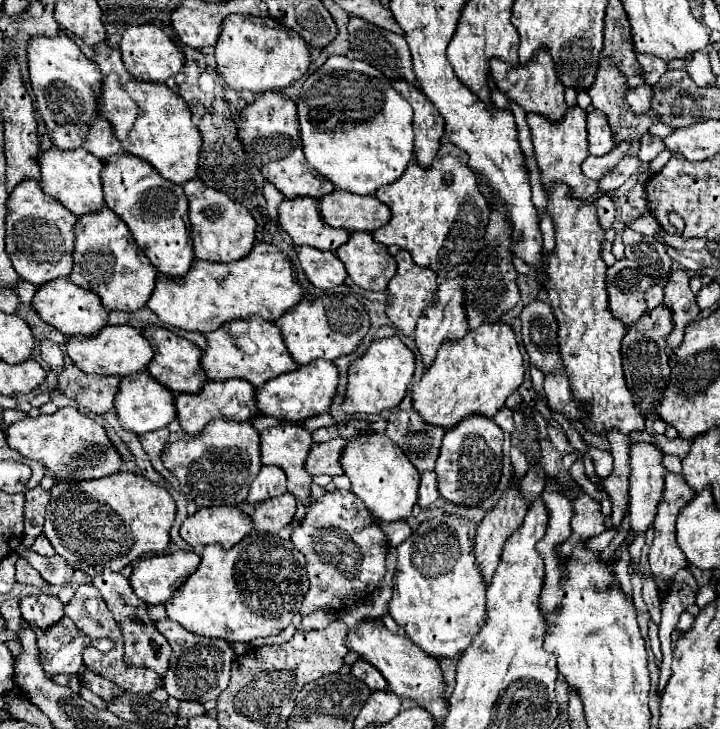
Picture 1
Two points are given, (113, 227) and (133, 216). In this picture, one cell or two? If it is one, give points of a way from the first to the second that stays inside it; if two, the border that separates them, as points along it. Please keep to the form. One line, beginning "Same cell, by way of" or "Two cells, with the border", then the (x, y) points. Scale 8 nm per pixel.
Two cells, with the border (105, 205), (126, 223), (136, 244), (156, 267), (157, 273)

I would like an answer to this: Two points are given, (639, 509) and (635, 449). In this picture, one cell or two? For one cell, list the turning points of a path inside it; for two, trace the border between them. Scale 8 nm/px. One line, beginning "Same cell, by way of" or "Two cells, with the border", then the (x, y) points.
Same cell, by way of (641, 479)

